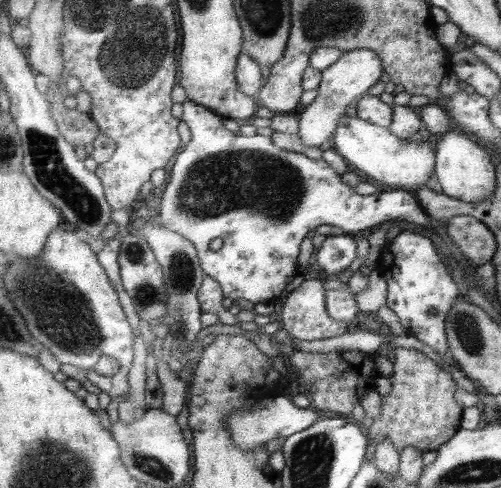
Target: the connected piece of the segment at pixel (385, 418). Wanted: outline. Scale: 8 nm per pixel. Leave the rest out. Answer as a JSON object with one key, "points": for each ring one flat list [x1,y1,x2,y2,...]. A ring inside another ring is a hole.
{"points":[[399,348,395,352,391,392,389,396,383,396,383,412,369,428,371,452,375,452,385,440,391,440,401,454,407,448,417,448,421,452,435,452,439,456,441,448,463,428,465,408,457,400,457,392,459,388,451,374,437,360,415,348]]}

